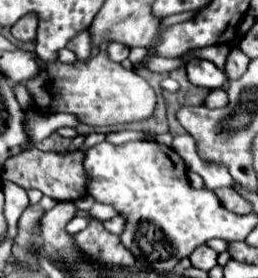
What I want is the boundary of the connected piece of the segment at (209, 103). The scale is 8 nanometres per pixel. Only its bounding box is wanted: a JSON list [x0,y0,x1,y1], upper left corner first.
[205,89,229,109]

